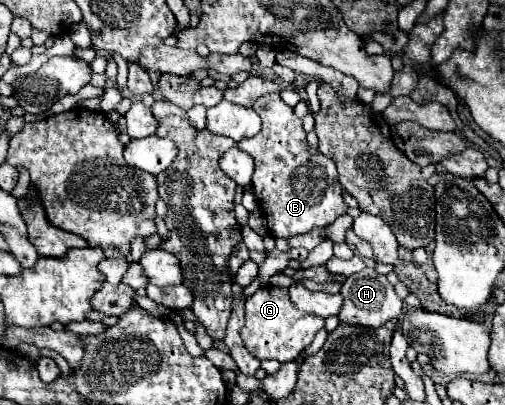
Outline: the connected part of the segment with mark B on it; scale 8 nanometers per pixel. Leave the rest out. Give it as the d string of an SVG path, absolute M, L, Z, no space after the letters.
M267 94L253 104L253 110L261 116L263 128L257 136L241 140L237 146L251 154L255 160L253 192L259 208L267 218L267 228L273 238L291 238L307 234L313 228L333 224L347 212L343 200L343 188L337 182L335 162L323 156L317 148L311 148L305 140L301 120L295 116L279 94Z

